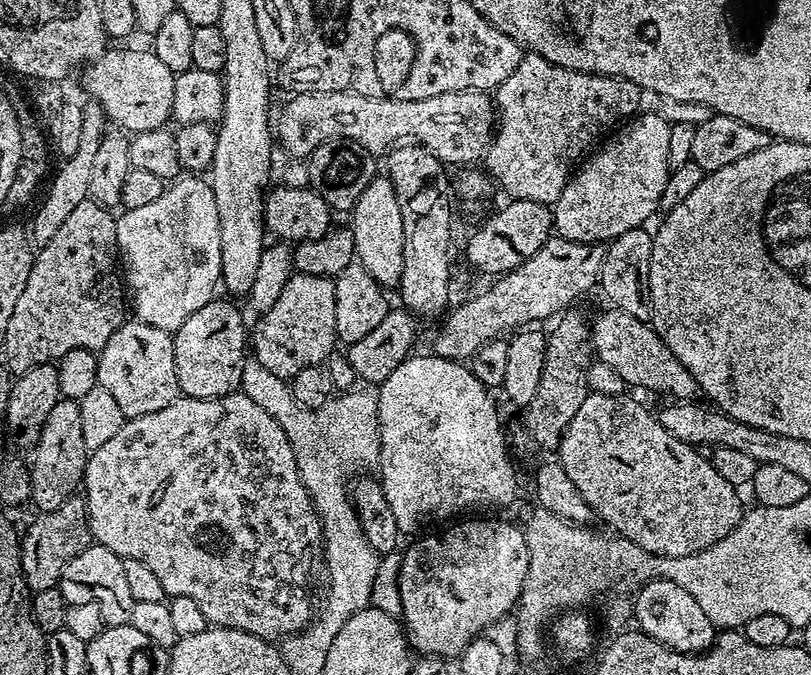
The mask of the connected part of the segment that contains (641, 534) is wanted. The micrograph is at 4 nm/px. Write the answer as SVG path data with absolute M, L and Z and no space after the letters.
M592 392L581 399L578 410L561 435L558 443L558 463L564 469L566 478L576 489L577 495L585 505L587 503L596 511L596 516L604 524L609 524L613 528L617 537L624 537L632 543L636 543L645 552L651 552L656 556L678 557L693 555L695 552L702 551L722 539L724 535L730 534L742 517L742 505L736 496L736 489L733 485L728 484L714 471L711 464L703 455L699 456L695 447L682 444L678 440L673 440L672 436L655 420L647 420L644 416L631 416L626 409L620 405L621 401L614 396L604 396L601 392Z

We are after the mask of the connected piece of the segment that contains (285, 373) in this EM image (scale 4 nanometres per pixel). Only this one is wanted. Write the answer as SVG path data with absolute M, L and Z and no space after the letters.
M293 275L289 279L286 287L278 294L278 300L256 321L250 332L250 350L252 346L254 360L270 374L281 378L291 378L294 374L298 374L298 370L319 365L334 348L332 347L332 344L334 345L332 295L329 281L324 276L303 275Z

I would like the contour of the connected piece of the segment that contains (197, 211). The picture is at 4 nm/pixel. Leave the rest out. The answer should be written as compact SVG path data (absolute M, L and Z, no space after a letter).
M184 176L171 183L163 192L162 196L157 201L150 202L149 205L138 206L135 210L125 209L116 220L116 245L118 256L120 259L120 270L122 280L128 295L130 308L134 310L135 319L141 324L152 325L155 328L162 329L167 332L174 332L180 327L180 324L190 316L194 310L200 309L202 306L209 303L212 299L212 284L208 278L208 272L204 264L204 248L213 241L215 233L215 212L216 207L213 204L211 189L207 183L198 176Z

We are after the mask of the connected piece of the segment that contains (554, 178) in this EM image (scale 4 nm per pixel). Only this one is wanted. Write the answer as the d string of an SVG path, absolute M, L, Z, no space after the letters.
M521 55L515 70L494 90L494 112L498 119L494 124L494 135L482 157L483 171L495 187L497 184L505 192L505 197L539 204L554 201L568 180L573 165L609 131L607 128L611 124L619 125L625 119L628 96L624 93L624 88L621 81L610 76L571 72L568 68L559 68L556 64L543 60L541 56Z

